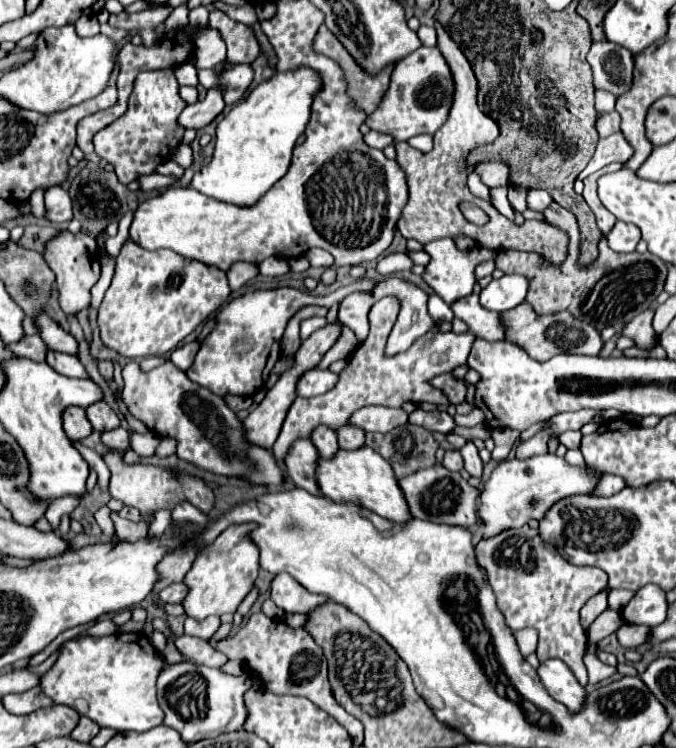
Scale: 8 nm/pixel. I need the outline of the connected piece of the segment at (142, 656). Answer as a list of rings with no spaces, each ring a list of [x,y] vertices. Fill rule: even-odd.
[[[112,634],[112,636],[80,636],[62,642],[58,660],[54,666],[40,676],[40,688],[56,704],[66,704],[78,710],[78,714],[92,718],[102,728],[114,728],[118,732],[144,732],[162,724],[164,712],[156,700],[156,678],[164,666],[164,658],[156,652],[146,634]]]

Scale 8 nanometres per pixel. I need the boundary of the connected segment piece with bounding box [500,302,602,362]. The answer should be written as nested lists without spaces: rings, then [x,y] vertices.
[[[522,302],[520,306],[516,306],[516,310],[506,310],[504,314],[500,314],[500,318],[504,318],[504,322],[508,322],[508,338],[506,340],[522,346],[538,362],[550,360],[554,354],[562,354],[562,352],[568,352],[568,354],[598,354],[600,348],[602,348],[600,332],[594,326],[576,320],[568,312],[538,316],[538,314],[534,314],[530,304]]]

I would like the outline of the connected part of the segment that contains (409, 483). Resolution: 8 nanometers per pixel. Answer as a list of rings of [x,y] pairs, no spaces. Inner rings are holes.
[[[436,462],[436,466],[418,470],[402,478],[400,488],[414,518],[430,520],[438,524],[452,524],[452,526],[476,526],[480,522],[476,516],[480,490],[470,486],[468,480],[462,480],[460,472],[448,472],[440,462]]]

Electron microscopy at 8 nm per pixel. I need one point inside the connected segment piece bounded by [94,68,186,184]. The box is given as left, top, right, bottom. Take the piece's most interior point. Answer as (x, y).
(139, 140)

